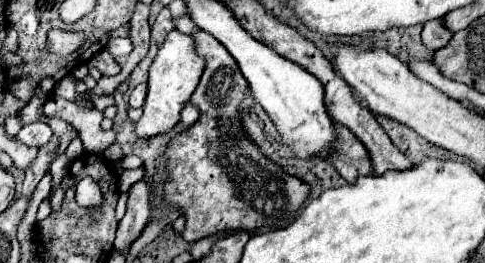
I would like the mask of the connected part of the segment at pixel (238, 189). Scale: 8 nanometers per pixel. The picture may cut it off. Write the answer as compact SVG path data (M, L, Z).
M195 31L193 35L195 41L195 51L199 57L205 61L203 75L199 79L197 89L193 91L191 103L195 103L201 111L201 117L195 125L191 125L185 133L177 135L169 147L167 147L167 171L169 179L165 183L165 199L173 205L179 205L187 223L185 231L181 233L185 241L199 241L203 237L221 233L221 231L231 231L231 229L261 229L265 225L279 225L287 217L295 215L301 207L301 203L309 195L309 185L299 183L299 179L291 179L285 171L279 171L275 163L269 159L263 159L259 155L259 149L251 139L245 139L243 131L239 131L239 103L243 97L249 93L247 91L247 81L243 75L239 75L239 67L235 67L235 59L227 55L227 49L213 37L207 35L205 31Z

